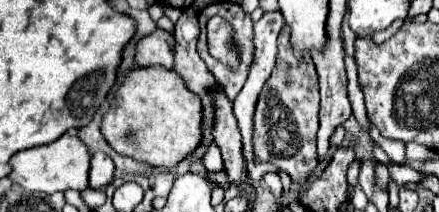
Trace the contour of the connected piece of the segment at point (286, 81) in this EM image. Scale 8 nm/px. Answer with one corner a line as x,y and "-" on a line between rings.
285,25
277,39
277,65
257,101
253,145
257,159
277,163
295,183
305,185
307,177
317,167
317,139
313,139
313,127
319,129
319,87
311,55
303,53
299,59
289,37
291,31

